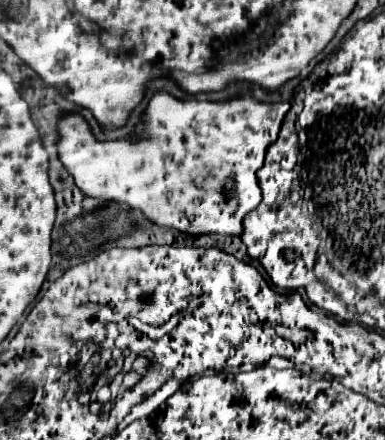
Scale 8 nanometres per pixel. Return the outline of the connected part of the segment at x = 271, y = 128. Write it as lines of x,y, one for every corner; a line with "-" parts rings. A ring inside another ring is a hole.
158,91
148,101
140,123
132,131
136,141
98,141
82,113
64,113
58,119
58,157
64,169
74,177
76,187
88,197
126,203
128,207
142,211
152,223
188,235
242,235
244,215
256,209
262,201
256,171
264,163
266,147
276,141
288,109
290,103
268,105
250,95
238,95
226,101
196,101
176,99

